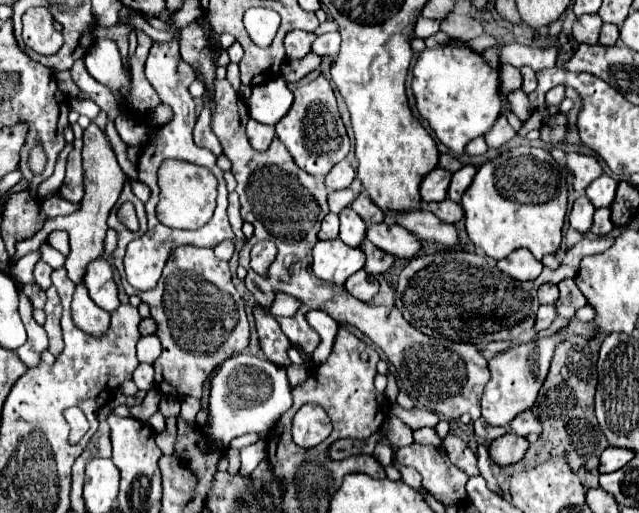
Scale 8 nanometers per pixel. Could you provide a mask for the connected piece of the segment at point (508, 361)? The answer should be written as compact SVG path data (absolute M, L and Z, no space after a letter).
M571 320L569 326L555 336L549 338L539 338L527 344L515 344L505 352L499 352L493 360L489 360L489 370L491 370L491 380L485 386L483 398L481 398L481 412L483 418L491 424L491 426L505 426L509 428L509 422L529 410L539 394L539 388L547 376L549 370L549 362L553 358L553 350L559 342L563 342L567 336L585 336L585 338L593 338L597 334L597 326L595 322L579 322L579 320Z

